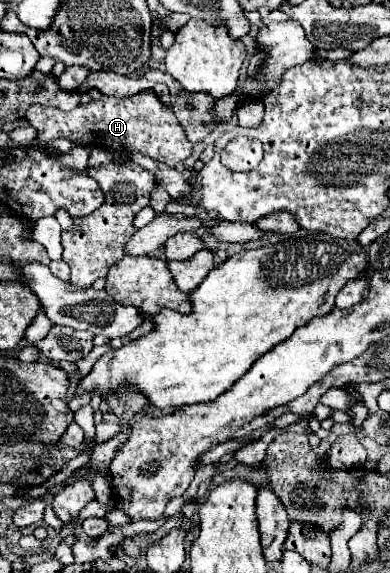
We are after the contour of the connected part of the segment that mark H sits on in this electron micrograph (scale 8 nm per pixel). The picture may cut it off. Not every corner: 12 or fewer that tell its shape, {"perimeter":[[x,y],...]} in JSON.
{"perimeter":[[153,90],[71,112],[33,106],[39,142],[65,136],[137,150],[171,168],[188,158],[171,108]]}

